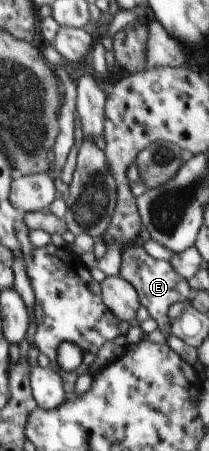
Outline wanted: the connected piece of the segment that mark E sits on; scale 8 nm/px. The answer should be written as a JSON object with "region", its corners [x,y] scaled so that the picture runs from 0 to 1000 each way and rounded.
{"region":[[[670,534],[627,537],[579,552],[584,579],[574,579],[569,612],[641,634],[670,676],[699,681],[722,703],[746,707],[756,729],[794,738],[804,747],[818,738],[804,685],[842,667],[885,670],[914,663],[919,645],[900,634],[900,623],[842,605],[813,579],[727,572],[684,550]]]}

